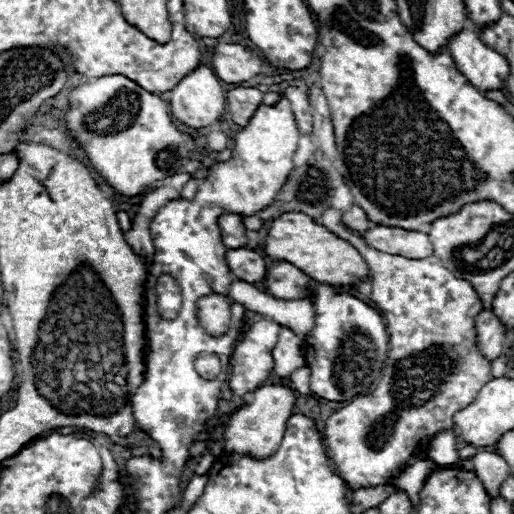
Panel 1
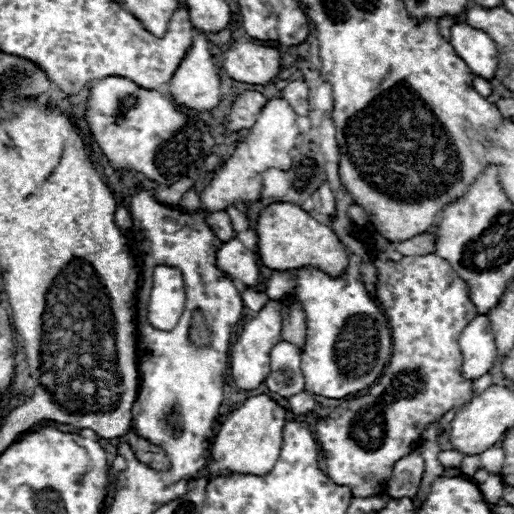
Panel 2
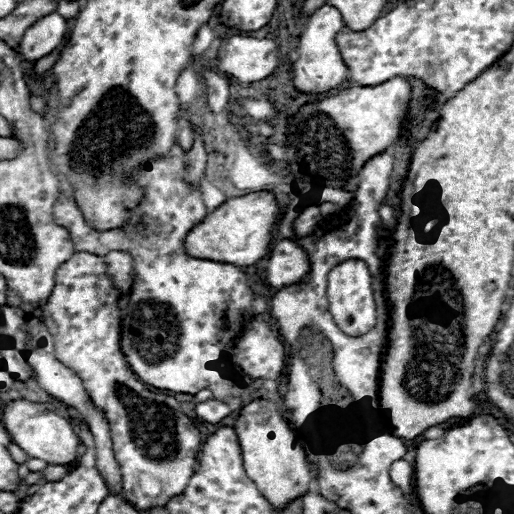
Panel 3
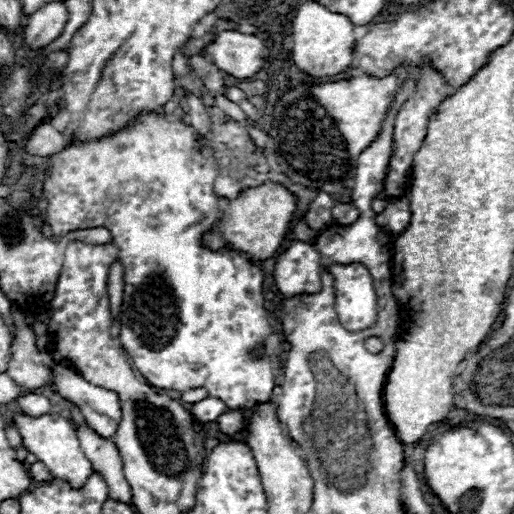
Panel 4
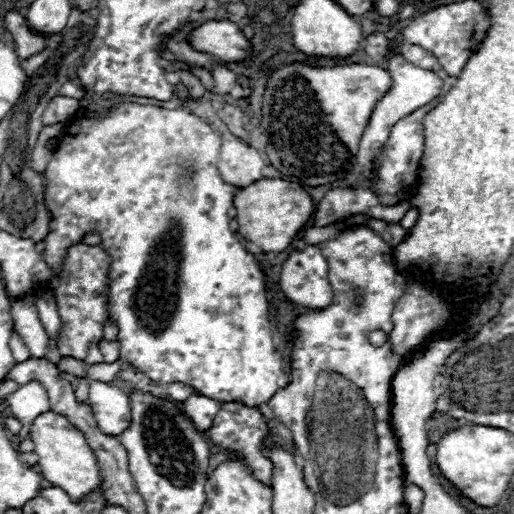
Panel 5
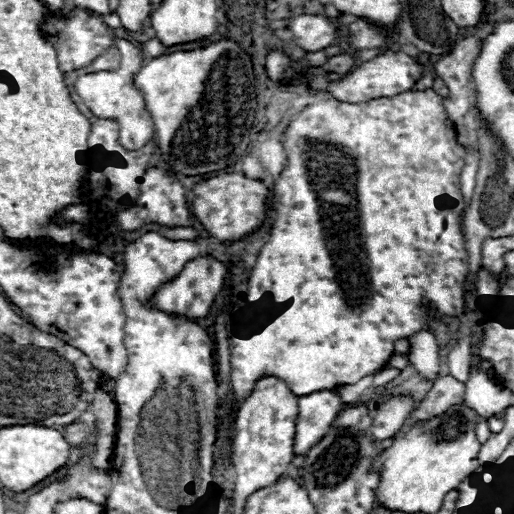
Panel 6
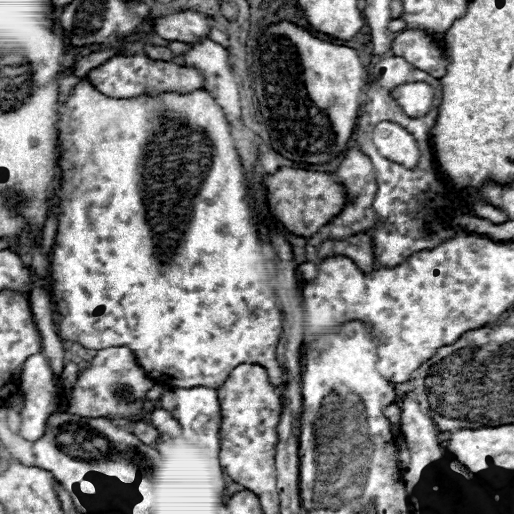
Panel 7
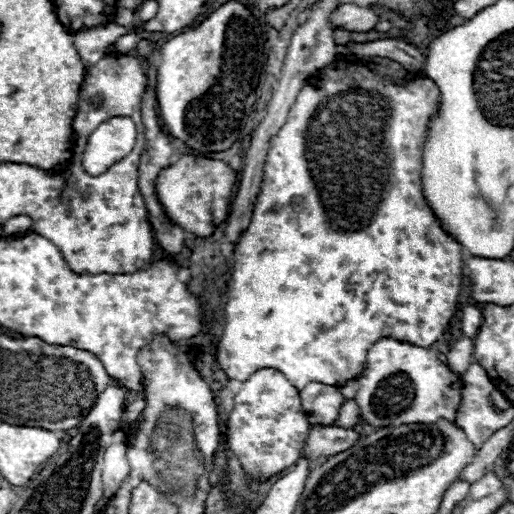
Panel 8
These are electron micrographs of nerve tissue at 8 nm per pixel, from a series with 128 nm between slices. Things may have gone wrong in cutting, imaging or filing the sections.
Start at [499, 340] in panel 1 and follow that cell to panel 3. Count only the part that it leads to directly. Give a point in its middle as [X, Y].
[58, 381]

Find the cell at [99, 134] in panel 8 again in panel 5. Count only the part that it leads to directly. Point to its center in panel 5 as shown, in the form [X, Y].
[412, 88]

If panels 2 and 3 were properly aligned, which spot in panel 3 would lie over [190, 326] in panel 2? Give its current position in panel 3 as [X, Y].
[323, 326]

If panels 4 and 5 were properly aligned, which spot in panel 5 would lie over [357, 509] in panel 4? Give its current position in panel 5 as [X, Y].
[357, 509]

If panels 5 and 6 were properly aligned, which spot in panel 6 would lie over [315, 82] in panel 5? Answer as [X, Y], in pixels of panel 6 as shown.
[198, 82]

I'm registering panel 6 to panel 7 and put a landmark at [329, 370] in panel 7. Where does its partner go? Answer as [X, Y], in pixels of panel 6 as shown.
[184, 370]

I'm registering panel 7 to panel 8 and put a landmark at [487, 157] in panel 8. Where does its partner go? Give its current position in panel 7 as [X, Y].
[26, 157]

